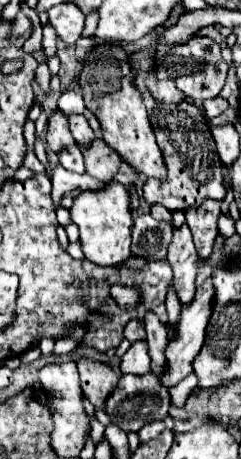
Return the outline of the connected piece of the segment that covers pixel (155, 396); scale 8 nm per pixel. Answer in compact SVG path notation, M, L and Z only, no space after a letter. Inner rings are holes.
M149 372L145 376L127 374L127 376L121 376L119 386L107 398L105 412L111 416L113 424L117 424L121 430L125 430L125 432L137 432L139 428L143 428L149 422L163 420L169 414L169 406L171 406L169 390L161 384L161 380L153 372Z

